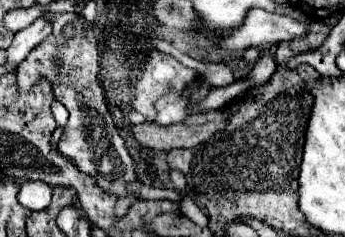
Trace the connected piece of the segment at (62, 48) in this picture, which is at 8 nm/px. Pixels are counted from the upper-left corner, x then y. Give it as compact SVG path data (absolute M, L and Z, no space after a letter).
M79 17L73 21L75 33L73 37L53 37L49 35L43 39L19 65L17 69L17 89L19 93L27 95L31 93L33 85L41 79L51 81L55 99L61 101L69 111L69 121L63 129L63 137L57 143L57 149L67 159L73 159L77 169L81 169L87 175L93 175L97 183L119 197L115 215L121 217L129 205L137 199L135 195L127 193L125 183L133 181L135 175L135 163L125 147L123 137L119 135L113 117L107 109L107 103L103 101L103 87L99 83L99 49L93 29L85 29L87 21L85 17Z

